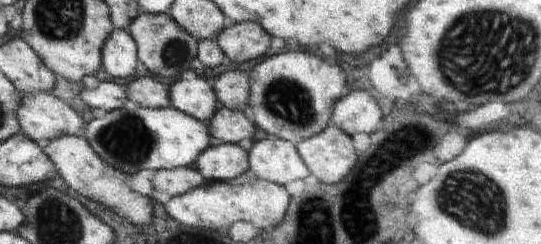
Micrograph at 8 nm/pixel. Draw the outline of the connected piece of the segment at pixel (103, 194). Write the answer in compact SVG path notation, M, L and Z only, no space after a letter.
M72 134L58 136L42 144L44 152L51 157L52 164L55 164L56 172L64 179L64 182L70 186L72 192L87 197L106 208L110 208L112 212L116 212L120 218L144 226L152 220L152 200L148 195L134 192L126 180L130 178L129 174L124 174L120 170L116 170L111 164L106 164L91 144L85 138L80 138Z

